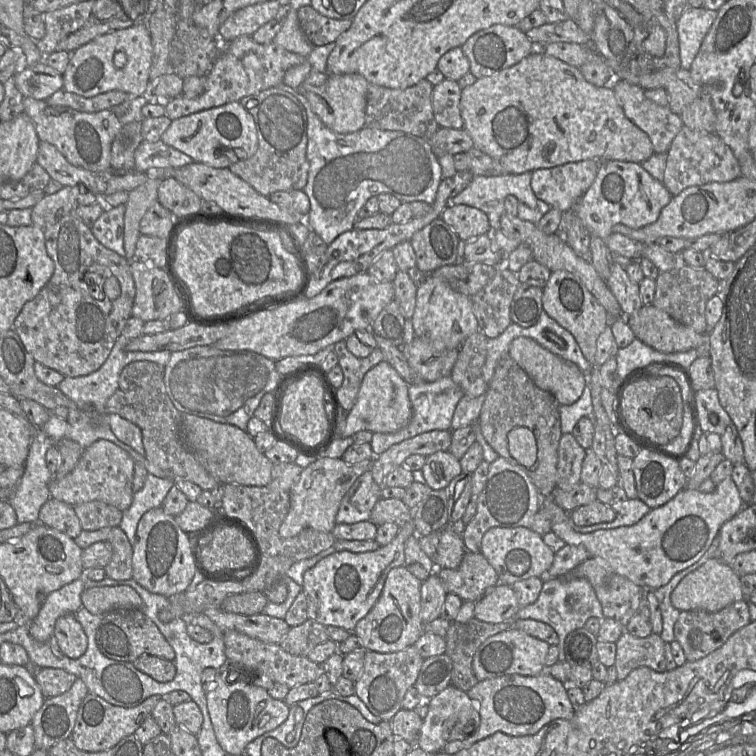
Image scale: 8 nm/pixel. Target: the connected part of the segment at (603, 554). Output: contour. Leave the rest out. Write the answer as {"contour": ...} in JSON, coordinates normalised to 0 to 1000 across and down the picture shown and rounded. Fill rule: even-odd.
{"contour":[[[964,631],[952,638],[942,652],[903,646],[886,663],[861,673],[839,694],[767,705],[759,700],[754,679],[733,664],[731,652],[716,659],[716,672],[729,680],[730,704],[749,720],[774,724],[780,737],[799,739],[816,759],[862,780],[881,774],[893,759],[922,743],[951,706],[955,694],[985,668]]]}

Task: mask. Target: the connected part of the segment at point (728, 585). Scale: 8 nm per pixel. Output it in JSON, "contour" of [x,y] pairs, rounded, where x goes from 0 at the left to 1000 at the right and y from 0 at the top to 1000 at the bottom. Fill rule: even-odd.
{"contour":[[[940,738],[907,761],[888,784],[888,798],[898,808],[931,807],[950,810],[983,791],[979,763],[968,750],[948,738]]]}

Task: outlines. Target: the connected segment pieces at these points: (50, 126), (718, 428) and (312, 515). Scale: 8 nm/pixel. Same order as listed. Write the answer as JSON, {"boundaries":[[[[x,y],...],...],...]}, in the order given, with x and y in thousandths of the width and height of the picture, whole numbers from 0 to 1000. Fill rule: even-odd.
{"boundaries":[[[[32,128],[30,140],[32,148],[45,164],[52,185],[73,193],[91,216],[122,228],[147,224],[147,192],[163,167],[148,146],[104,148],[89,140],[69,140],[60,132],[41,128]]],[[[946,513],[922,516],[921,536],[930,573],[947,573],[954,577],[960,566],[970,561],[963,546],[954,537]]],[[[422,603],[397,627],[396,635],[384,651],[384,672],[369,698],[373,712],[385,712],[402,700],[439,704],[444,694],[444,681],[451,663],[471,634],[484,623],[491,623],[492,608],[460,614],[452,606]]]]}

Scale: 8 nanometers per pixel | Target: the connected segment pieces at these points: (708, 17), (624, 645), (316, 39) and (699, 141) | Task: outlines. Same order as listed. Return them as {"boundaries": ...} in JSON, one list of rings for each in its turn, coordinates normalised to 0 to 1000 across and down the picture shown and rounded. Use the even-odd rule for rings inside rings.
{"boundaries":[[[[910,8],[894,28],[901,89],[911,93],[948,22],[947,13]]],[[[825,833],[815,849],[816,898],[827,898],[836,886],[849,881],[868,889],[882,888],[878,852],[872,839],[844,844]]],[[[411,7],[397,9],[393,20],[398,38],[415,61],[443,56],[466,32],[466,26],[431,22]]],[[[903,165],[882,201],[876,242],[889,259],[894,259],[914,246],[964,241],[980,231],[979,217],[970,200],[948,177],[915,172]]]]}

